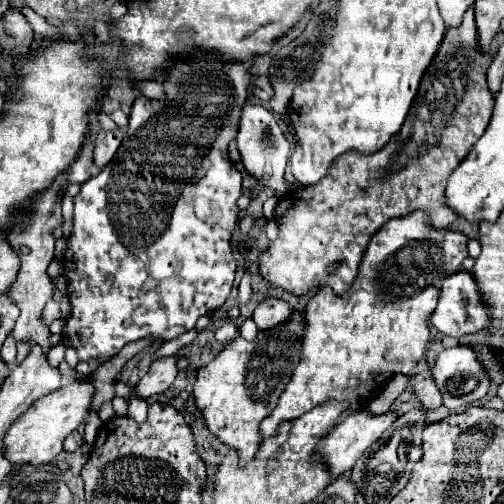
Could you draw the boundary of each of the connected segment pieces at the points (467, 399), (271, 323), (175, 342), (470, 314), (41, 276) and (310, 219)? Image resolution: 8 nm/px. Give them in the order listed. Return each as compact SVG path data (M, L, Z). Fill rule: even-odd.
M456 346L450 350L442 350L436 356L436 364L432 368L432 378L442 394L442 404L450 410L468 406L480 398L486 396L488 388L490 388L490 380L486 376L486 372L482 370L482 364L476 360L476 352L468 346ZM454 374L468 374L474 376L478 380L478 386L474 392L466 394L466 396L452 396L446 390L446 382L454 376Z
M266 298L262 304L256 306L252 318L258 330L270 330L270 328L276 328L280 322L284 324L290 318L290 306L284 300Z
M194 328L172 340L164 342L161 348L155 352L152 360L154 361L158 358L168 357L175 354L180 348L192 343L196 339L196 336L197 331Z
M456 272L452 276L448 276L444 282L442 282L442 288L440 288L440 300L438 300L438 306L430 318L432 326L440 332L440 334L446 334L446 336L466 336L466 334L474 334L474 332L480 332L488 326L488 310L486 306L482 304L480 300L480 292L476 288L476 282L472 278L472 274L468 272Z
M66 174L58 176L58 180L46 192L38 194L38 198L34 200L34 206L30 210L24 210L24 212L18 214L16 228L8 236L8 244L12 246L16 256L20 258L18 278L8 290L10 298L14 298L18 308L20 308L20 316L16 320L12 336L14 336L16 342L28 342L30 346L32 344L42 346L46 354L52 348L52 342L50 342L50 330L48 330L46 322L42 320L42 310L44 310L46 302L52 298L52 292L54 292L54 284L48 278L46 268L54 258L54 236L50 232L56 226L60 226L60 222L62 222L62 212L60 212L62 204L60 204L60 198L58 198L58 188L64 182L66 182Z
M468 8L466 14L464 14L462 24L460 24L458 28L450 28L450 30L446 32L446 38L444 38L444 42L440 44L440 50L438 50L434 62L430 64L430 70L428 70L428 72L424 74L424 78L422 78L418 96L416 96L416 100L414 100L414 104L412 104L412 108L410 108L410 112L408 112L408 116L406 116L404 126L400 128L400 134L392 136L392 140L390 140L380 152L376 152L376 154L362 156L362 154L356 154L356 152L346 152L346 154L338 156L338 160L332 162L330 172L328 172L318 184L314 184L314 186L298 186L296 190L292 190L290 194L286 194L282 200L278 200L278 206L276 206L276 210L274 210L274 220L276 220L276 224L280 226L280 234L278 234L278 238L276 238L274 242L268 244L266 250L260 252L260 258L258 258L258 272L262 274L262 278L266 278L272 288L282 288L282 290L286 290L286 292L290 292L290 294L294 294L294 296L304 296L304 294L308 294L312 288L322 288L322 286L332 288L334 294L342 294L342 292L346 292L346 290L350 288L350 284L354 282L354 278L356 278L356 274L358 274L358 264L360 264L360 260L362 260L362 254L364 254L364 250L366 250L370 238L372 238L374 232L378 232L388 220L398 218L398 216L406 216L406 214L410 214L410 212L420 210L420 212L426 212L426 214L428 214L432 228L446 228L450 222L454 222L454 220L456 220L456 214L444 204L444 188L446 188L446 180L448 180L450 172L454 172L454 168L460 164L462 156L466 156L466 152L470 152L470 148L474 146L474 140L478 140L478 136L482 136L482 132L486 130L486 124L490 122L490 112L492 112L492 106L494 106L494 96L492 96L490 92L486 92L486 90L488 90L488 86L486 86L486 70L488 70L490 62L492 62L492 56L482 54L482 52L478 50L478 40L476 40L476 32L474 32L474 8ZM280 202L288 202L288 204L290 204L286 212L284 212L284 210L280 212Z

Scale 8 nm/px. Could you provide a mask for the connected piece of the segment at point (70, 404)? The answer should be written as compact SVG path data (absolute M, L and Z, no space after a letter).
M82 378L70 382L68 386L52 392L50 396L40 398L30 410L26 410L6 432L4 436L4 458L10 464L30 464L30 466L42 466L52 464L56 456L62 452L64 438L74 432L88 414L88 406L94 396L94 386Z

